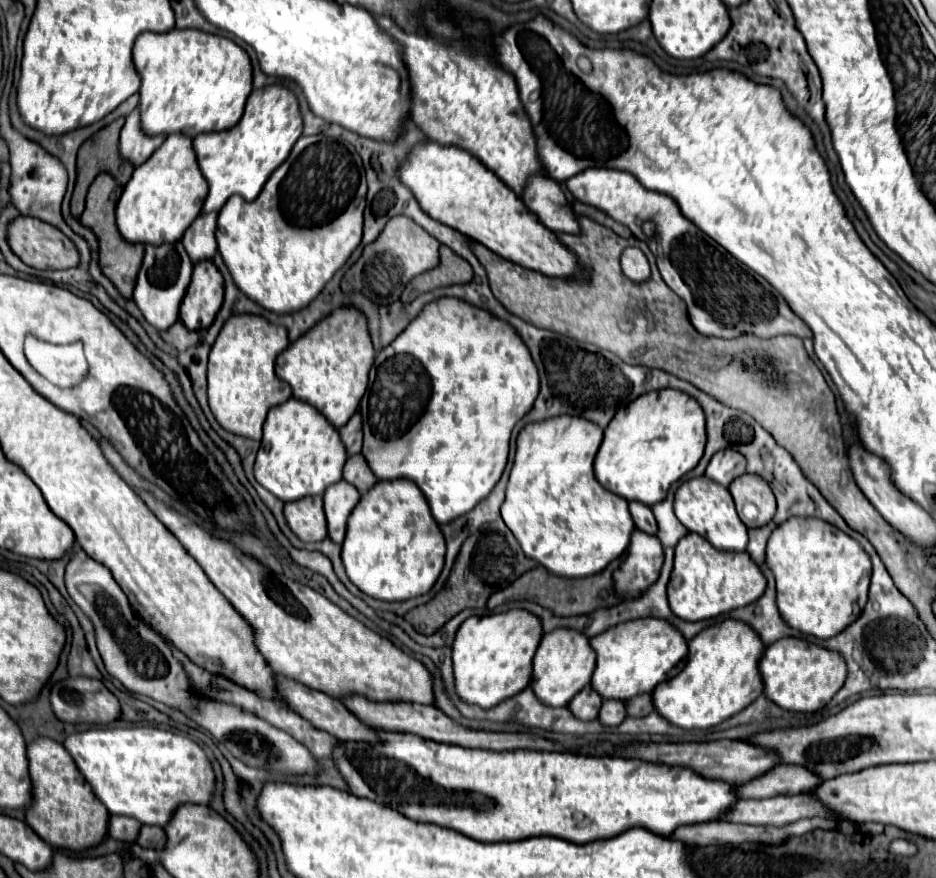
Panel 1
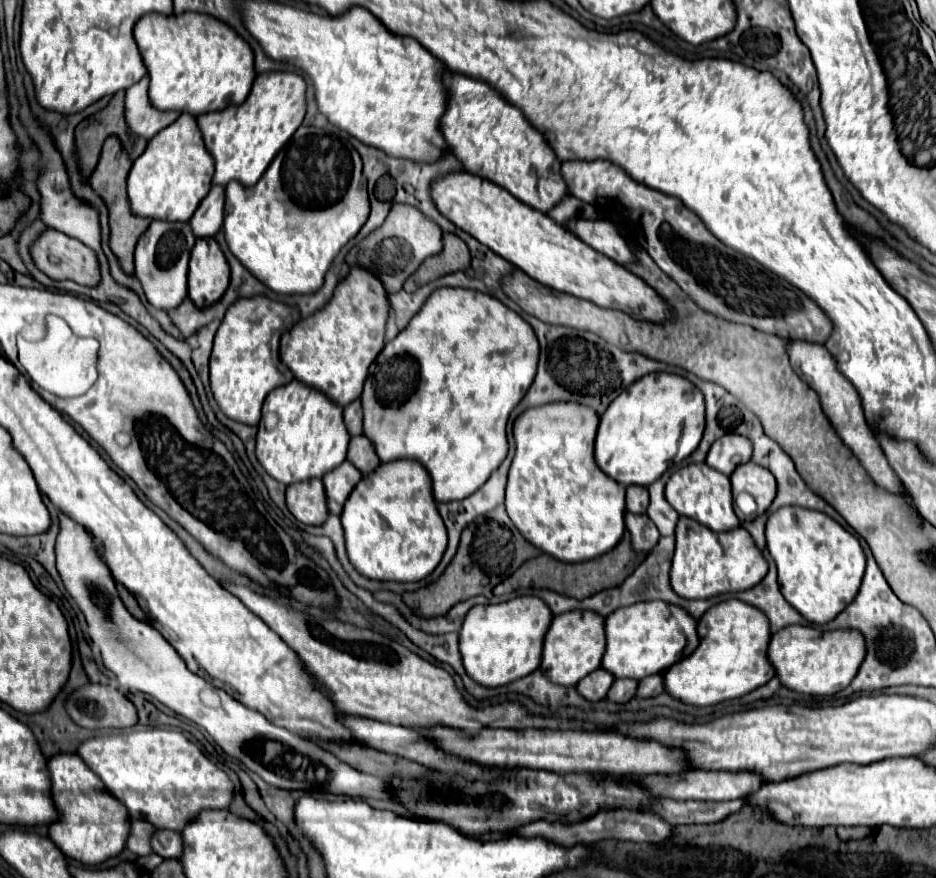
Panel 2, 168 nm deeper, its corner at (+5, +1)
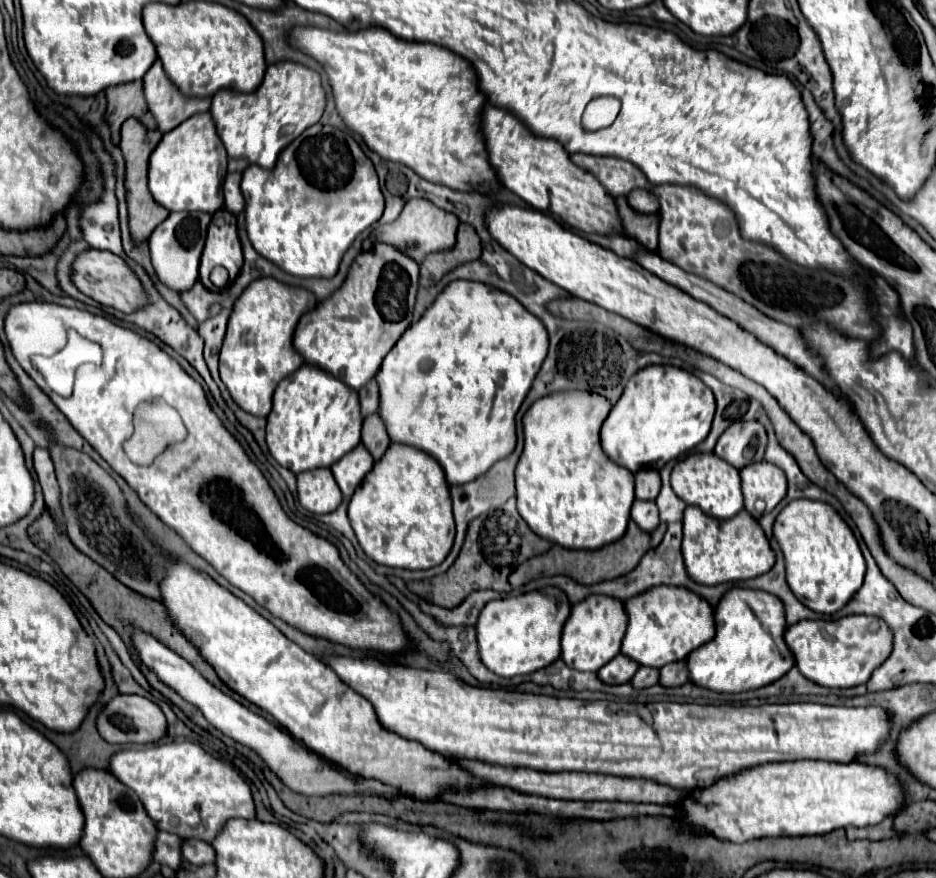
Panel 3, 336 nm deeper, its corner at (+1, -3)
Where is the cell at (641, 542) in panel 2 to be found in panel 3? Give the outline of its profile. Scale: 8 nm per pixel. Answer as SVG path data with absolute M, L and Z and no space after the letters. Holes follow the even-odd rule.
M635 500L633 508L631 508L631 518L633 518L633 522L637 522L637 526L643 532L649 532L649 534L659 526L659 516L657 516L655 502L639 502L639 500Z

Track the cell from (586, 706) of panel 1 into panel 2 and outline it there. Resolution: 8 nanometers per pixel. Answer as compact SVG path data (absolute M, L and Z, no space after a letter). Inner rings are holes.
M597 668L593 674L587 674L577 684L577 690L587 700L601 700L607 696L607 690L611 688L613 682L615 682L615 676L611 676L611 672L603 672L601 668Z

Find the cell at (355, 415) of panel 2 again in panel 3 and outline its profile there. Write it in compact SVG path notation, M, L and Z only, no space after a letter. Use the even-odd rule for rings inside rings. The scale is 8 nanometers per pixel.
M375 380L367 382L357 394L359 394L359 404L361 404L361 416L367 418L375 414L379 408L379 390L377 390Z

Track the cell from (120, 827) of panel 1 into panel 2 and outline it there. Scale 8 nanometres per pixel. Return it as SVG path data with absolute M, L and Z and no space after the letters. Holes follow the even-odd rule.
M131 820L131 834L129 834L129 842L127 848L131 852L135 852L137 856L149 856L151 850L151 836L155 834L155 828L151 822L143 822L143 820Z

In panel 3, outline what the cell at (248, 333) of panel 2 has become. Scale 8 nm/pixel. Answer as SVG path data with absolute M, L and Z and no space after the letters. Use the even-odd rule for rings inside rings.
M273 278L255 280L235 302L219 356L219 376L235 404L247 414L265 418L271 412L275 386L303 364L303 358L293 350L293 330L311 304L311 292L285 286Z

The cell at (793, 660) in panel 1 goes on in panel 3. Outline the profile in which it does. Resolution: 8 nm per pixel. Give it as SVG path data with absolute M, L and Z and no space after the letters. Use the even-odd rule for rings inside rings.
M845 616L841 620L801 620L787 628L789 646L799 672L825 688L853 688L865 684L871 672L891 652L891 630L883 620L869 616ZM873 628L873 630L869 630Z

